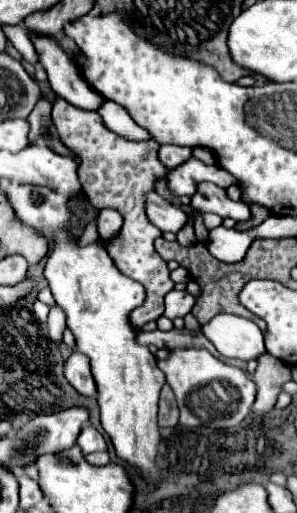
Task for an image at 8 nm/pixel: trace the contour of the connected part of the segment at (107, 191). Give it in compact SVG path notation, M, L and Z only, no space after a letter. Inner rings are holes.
M61 97L53 103L51 119L59 139L79 157L79 181L83 185L83 191L89 203L95 209L113 207L125 217L123 229L115 239L109 241L107 253L123 275L139 281L147 289L145 303L131 313L131 323L137 325L137 329L141 329L145 323L155 321L159 315L163 315L163 297L175 285L169 277L167 263L161 259L161 255L153 247L153 241L161 237L163 231L157 229L147 219L147 213L145 213L145 195L155 191L155 183L159 179L165 179L169 173L169 169L157 157L159 143L151 139L149 141L123 139L111 133L101 123L101 117L95 111L73 107Z

